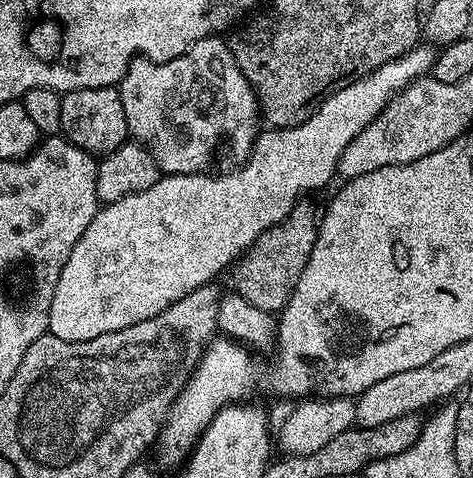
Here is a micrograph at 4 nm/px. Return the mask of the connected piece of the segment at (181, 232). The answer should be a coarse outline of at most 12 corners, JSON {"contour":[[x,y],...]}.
{"contour":[[436,51],[264,129],[243,166],[95,213],[49,333],[93,340],[214,283]]}

